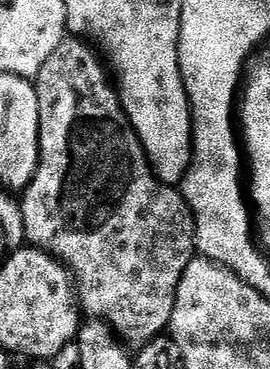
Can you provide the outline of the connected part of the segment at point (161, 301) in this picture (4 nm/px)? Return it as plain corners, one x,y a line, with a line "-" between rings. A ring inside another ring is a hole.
71,35
65,36
64,40
58,43
58,47
54,47
50,59
46,59
46,63
42,63
42,71
38,71
38,75
34,78
34,84
38,95
38,111
40,112
40,158
37,161
37,170
34,171
33,179
23,190
20,201
27,244
41,249
43,253
51,253
71,273
78,305
85,318
103,321
121,341
129,346
147,345
149,341
161,336
167,330
174,311
178,283
182,283
182,275
186,271
186,267
198,253
196,223
192,219
190,207
179,188
162,185
156,174
152,172
152,166
148,163
148,157
144,153
142,143
132,129
132,124
128,122
124,108
120,105
120,94
116,92
101,58
83,40

